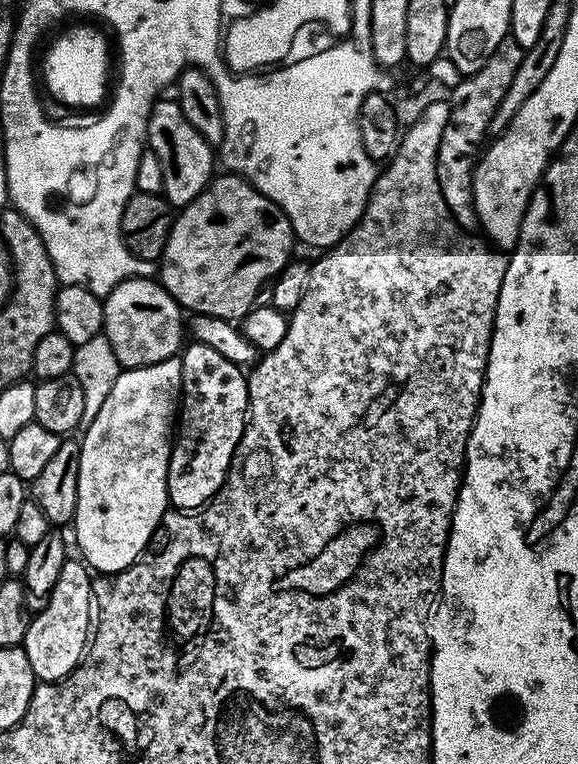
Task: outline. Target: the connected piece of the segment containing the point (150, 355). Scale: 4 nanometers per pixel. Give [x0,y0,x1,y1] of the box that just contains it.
[104,278,186,370]

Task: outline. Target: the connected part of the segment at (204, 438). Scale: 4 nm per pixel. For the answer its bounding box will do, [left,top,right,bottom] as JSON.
[167,342,248,511]

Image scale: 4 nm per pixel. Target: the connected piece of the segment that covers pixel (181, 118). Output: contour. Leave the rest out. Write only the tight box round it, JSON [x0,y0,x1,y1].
[146,99,218,210]

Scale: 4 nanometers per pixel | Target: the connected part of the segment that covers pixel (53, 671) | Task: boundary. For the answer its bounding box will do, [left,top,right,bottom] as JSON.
[22,560,94,682]

